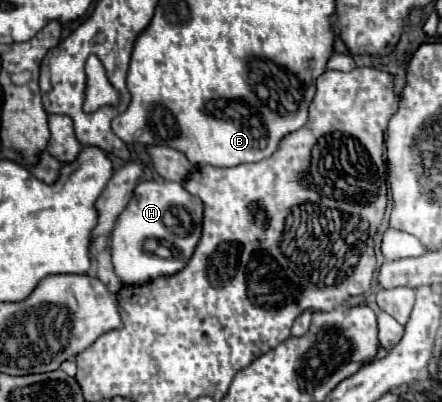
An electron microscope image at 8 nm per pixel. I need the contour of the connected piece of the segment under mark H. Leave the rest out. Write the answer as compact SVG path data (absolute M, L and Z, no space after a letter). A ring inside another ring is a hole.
M139 182L135 188L135 194L131 198L131 202L127 204L127 208L119 214L115 228L113 228L113 236L111 236L111 260L115 266L115 274L119 276L119 280L123 284L145 284L149 280L155 280L159 276L173 276L177 272L181 272L189 258L193 256L199 240L201 240L201 232L203 232L203 202L197 196L191 196L179 182ZM145 238L155 238L155 240L169 240L175 248L179 248L179 256L173 256L171 260L159 258L155 254L147 254L143 252L141 244L145 242Z

